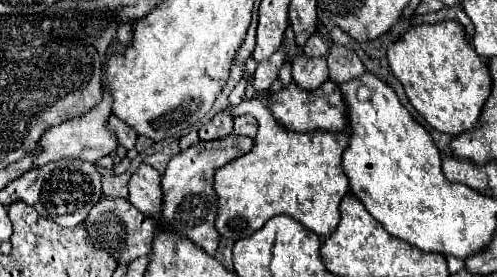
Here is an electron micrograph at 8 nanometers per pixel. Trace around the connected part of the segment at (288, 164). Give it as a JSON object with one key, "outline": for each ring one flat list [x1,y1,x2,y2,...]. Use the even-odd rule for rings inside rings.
{"outline":[[251,98,225,108,233,117,251,114,259,122,259,134,251,152,219,168,213,178,217,194,215,228,221,238,241,240,257,232,273,216,291,216,317,236,327,238,339,224,339,202,349,192,349,180,341,168,341,154,349,136,345,132,299,134,283,130,271,116,267,100]]}

